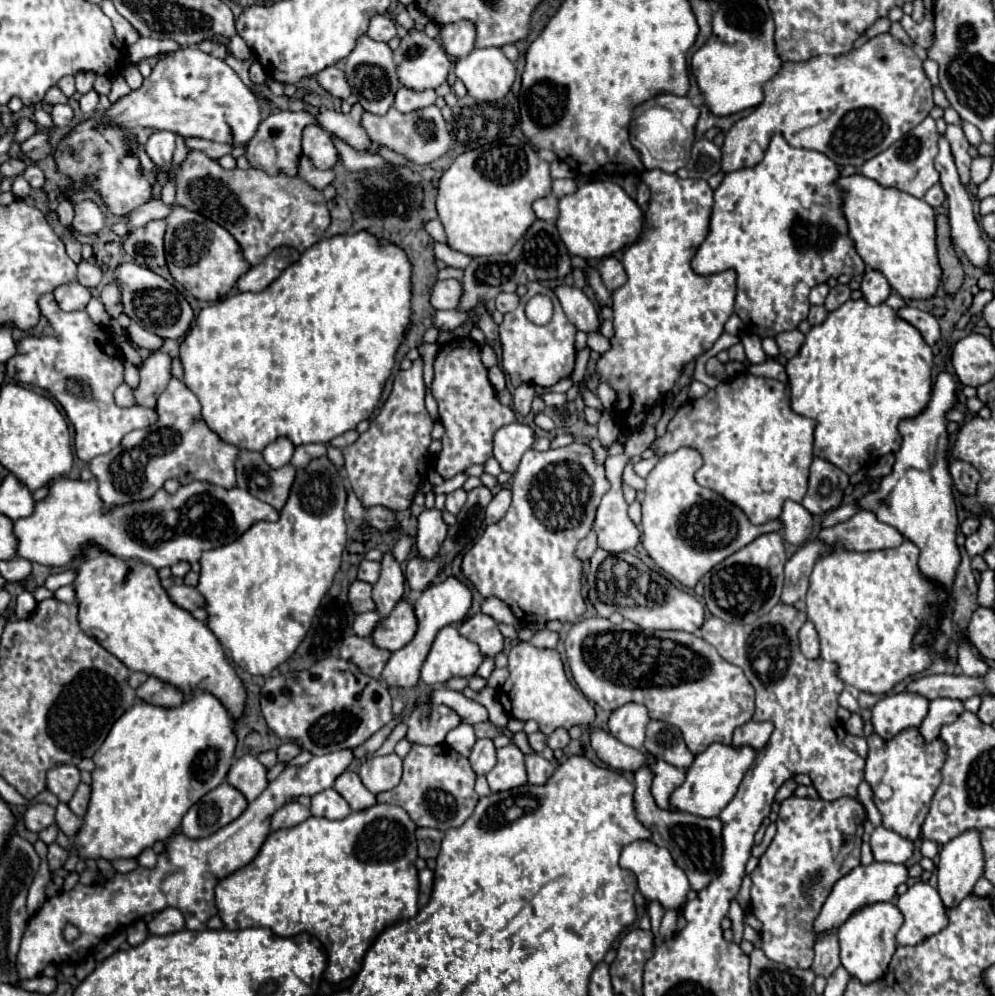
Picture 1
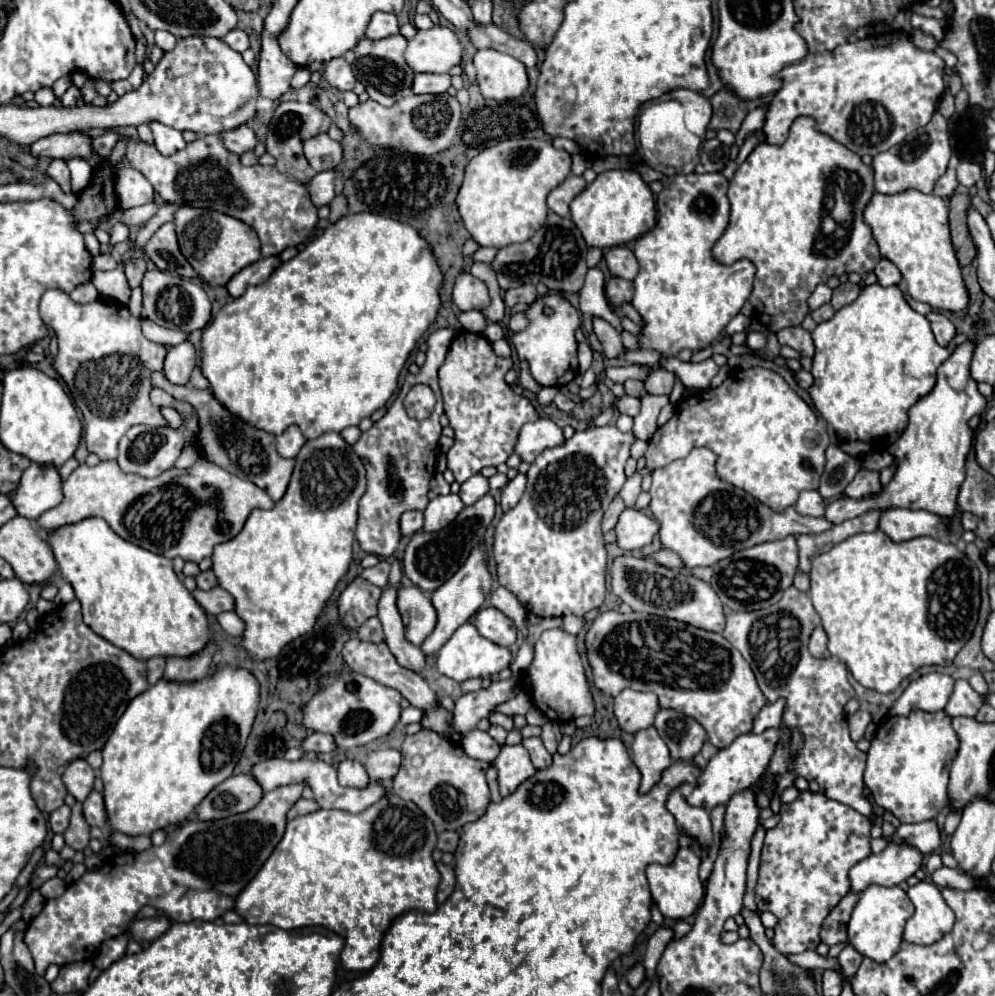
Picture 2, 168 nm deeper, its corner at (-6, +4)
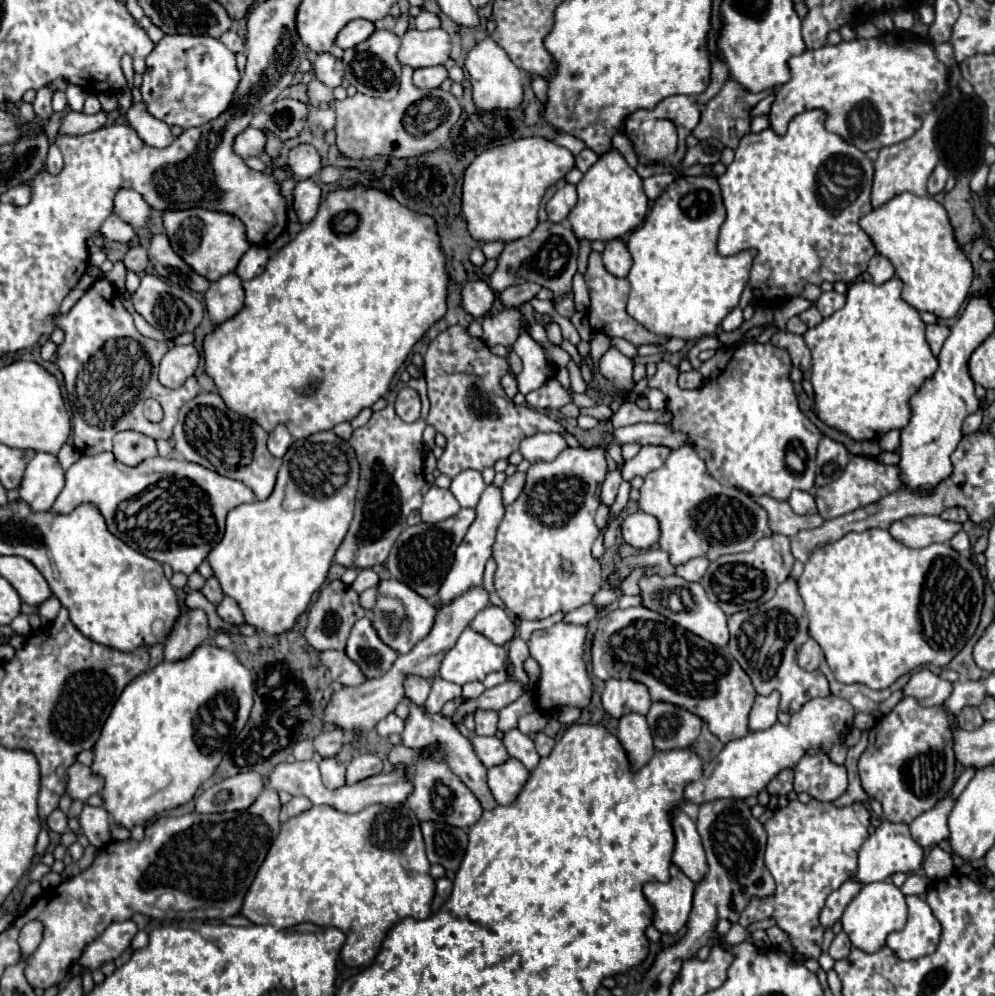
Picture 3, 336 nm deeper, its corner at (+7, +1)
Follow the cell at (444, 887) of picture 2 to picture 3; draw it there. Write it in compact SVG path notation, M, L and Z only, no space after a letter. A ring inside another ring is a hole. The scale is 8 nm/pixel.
M440 877L436 879L436 895L434 895L434 903L432 909L440 909L440 905L448 899L448 893L452 891L452 881L448 877Z

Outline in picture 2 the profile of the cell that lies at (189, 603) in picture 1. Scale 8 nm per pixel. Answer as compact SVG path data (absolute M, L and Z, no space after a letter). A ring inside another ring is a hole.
M211 588L209 592L203 592L203 590L195 590L193 592L195 600L209 612L209 614L221 614L221 612L227 612L227 610L233 610L233 596L223 590L223 588Z

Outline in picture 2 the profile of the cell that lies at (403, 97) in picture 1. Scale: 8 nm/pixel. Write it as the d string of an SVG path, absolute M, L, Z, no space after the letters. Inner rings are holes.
M415 74L413 92L415 94L443 94L451 86L449 74Z

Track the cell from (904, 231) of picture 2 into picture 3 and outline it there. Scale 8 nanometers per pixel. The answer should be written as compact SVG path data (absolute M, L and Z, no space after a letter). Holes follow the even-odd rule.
M900 193L894 199L890 199L888 203L880 205L878 209L872 209L870 213L866 213L860 219L860 227L868 233L876 251L894 265L896 277L904 283L902 299L908 305L912 305L918 311L930 311L930 313L934 313L936 317L942 317L942 319L950 319L958 313L958 309L962 307L962 303L964 303L964 299L968 297L968 291L970 291L972 265L962 255L960 247L956 245L956 241L952 237L952 227L950 227L946 209L936 199L932 199L930 195L918 197L918 195L912 195L912 193Z

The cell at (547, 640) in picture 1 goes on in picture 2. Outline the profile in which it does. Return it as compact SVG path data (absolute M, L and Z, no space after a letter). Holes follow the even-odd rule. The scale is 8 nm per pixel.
M571 614L571 616L563 618L563 630L569 634L577 634L583 626L585 626L585 618L581 618L581 616Z

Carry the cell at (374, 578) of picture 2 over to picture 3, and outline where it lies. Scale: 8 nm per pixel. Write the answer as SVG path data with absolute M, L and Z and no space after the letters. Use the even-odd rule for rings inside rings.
M360 569L356 581L352 583L352 587L354 587L358 593L362 593L364 589L378 585L378 581L380 581L380 579L378 579L378 575L376 575L372 569Z

